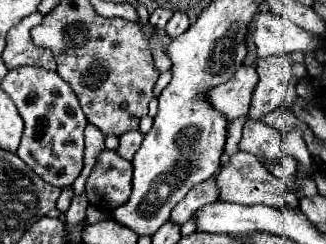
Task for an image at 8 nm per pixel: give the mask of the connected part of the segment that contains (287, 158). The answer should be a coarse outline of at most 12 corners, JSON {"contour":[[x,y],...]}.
{"contour":[[283,155],[281,163],[267,167],[277,177],[289,179],[297,171],[297,161]]}

